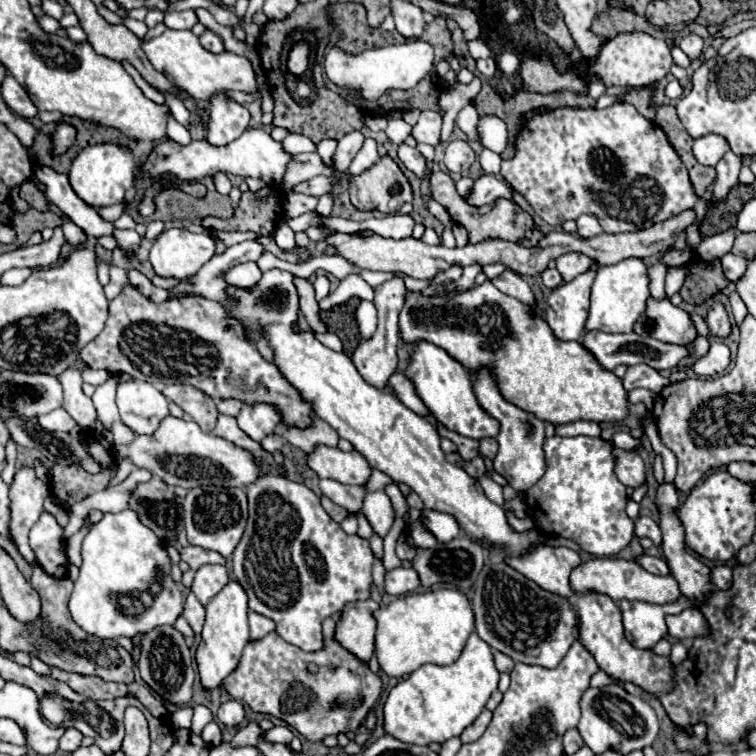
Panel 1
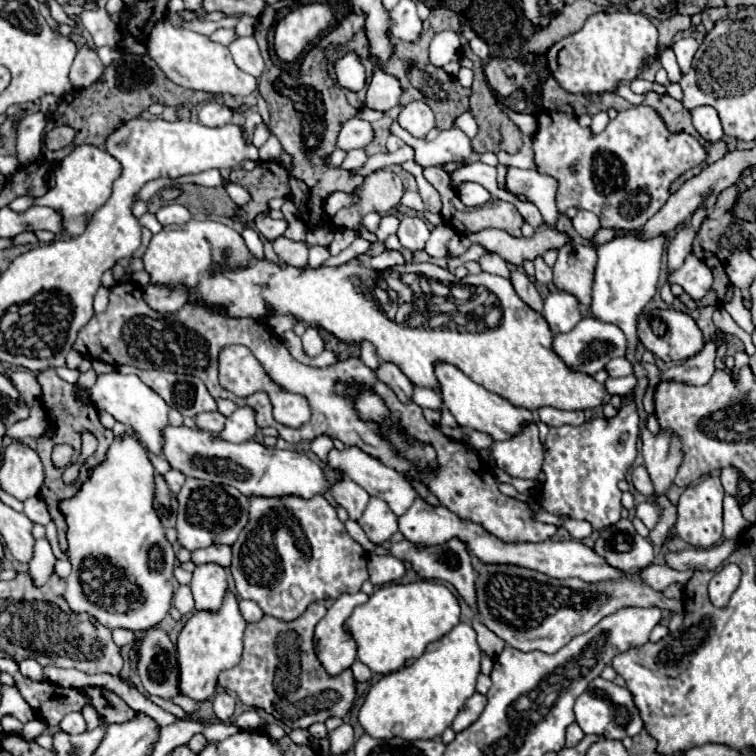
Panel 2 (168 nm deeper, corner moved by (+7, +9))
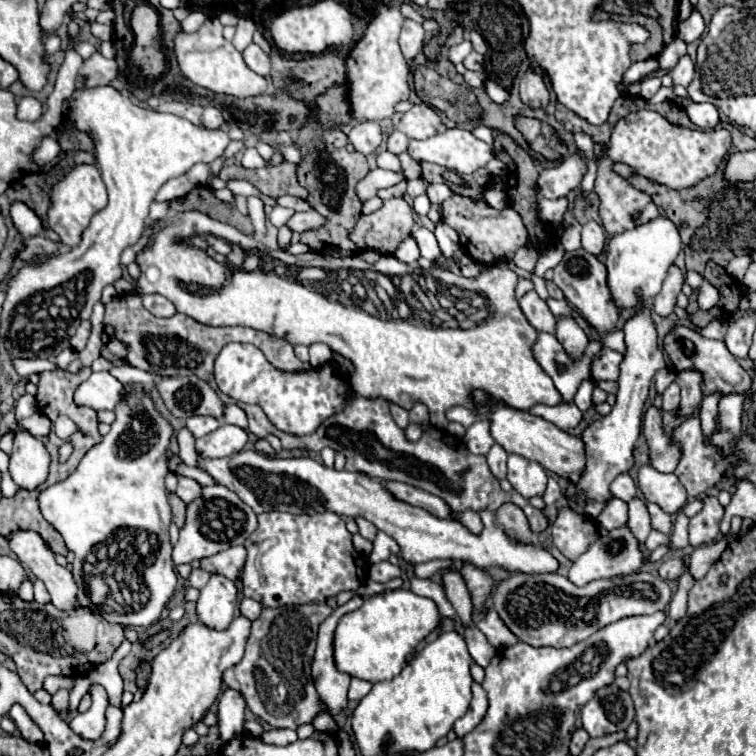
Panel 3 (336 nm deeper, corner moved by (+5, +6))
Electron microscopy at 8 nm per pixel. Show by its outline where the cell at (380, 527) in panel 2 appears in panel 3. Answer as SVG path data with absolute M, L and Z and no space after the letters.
M378 532L378 536L376 536L376 540L374 540L374 550L372 550L372 554L368 556L368 560L374 564L374 562L384 562L384 560L388 560L388 556L390 554L398 554L400 552L400 548L398 548L398 544L396 544L396 540L392 540L388 534L384 534L384 532Z

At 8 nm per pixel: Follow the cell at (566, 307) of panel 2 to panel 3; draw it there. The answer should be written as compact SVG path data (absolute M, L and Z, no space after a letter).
M558 318L556 338L560 340L560 344L564 346L564 350L570 354L570 358L574 362L578 362L578 358L582 358L582 354L588 346L588 338L586 338L584 330L572 318Z

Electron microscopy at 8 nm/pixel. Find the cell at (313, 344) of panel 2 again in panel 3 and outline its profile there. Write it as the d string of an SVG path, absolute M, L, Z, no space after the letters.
M312 344L310 346L310 364L312 366L322 366L332 360L332 352L326 344Z

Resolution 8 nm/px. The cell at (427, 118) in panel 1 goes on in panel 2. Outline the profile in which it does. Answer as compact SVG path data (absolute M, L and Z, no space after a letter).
M412 101L412 103L408 103L402 109L402 113L398 117L398 123L410 135L414 135L414 137L426 137L430 133L430 129L434 127L434 113L428 107L428 103L424 103L424 101Z

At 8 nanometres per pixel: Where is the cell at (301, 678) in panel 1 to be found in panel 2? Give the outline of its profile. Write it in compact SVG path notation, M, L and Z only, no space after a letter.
M312 603L306 609L306 613L296 621L282 623L274 617L264 615L262 621L248 625L244 631L242 661L232 669L222 671L218 677L218 683L226 691L234 691L244 705L260 707L266 713L274 715L276 719L280 717L280 721L290 729L308 729L312 723L326 721L328 717L344 717L352 709L356 699L356 679L352 675L352 669L344 671L344 675L334 677L334 675L328 675L324 667L320 667L320 661L316 659L316 653L314 653L314 627L324 615L326 615L326 607L322 603Z

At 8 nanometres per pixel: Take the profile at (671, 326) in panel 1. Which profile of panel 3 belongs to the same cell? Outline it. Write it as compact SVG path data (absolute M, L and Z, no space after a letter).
M676 326L674 332L670 332L664 338L664 350L668 352L668 358L672 362L672 368L676 372L682 370L696 370L702 374L702 394L714 394L720 392L722 396L728 394L742 394L752 386L752 378L746 374L746 370L738 364L738 360L728 352L728 348L724 346L722 340L708 340L704 336L700 336L696 330L684 328L684 326Z

